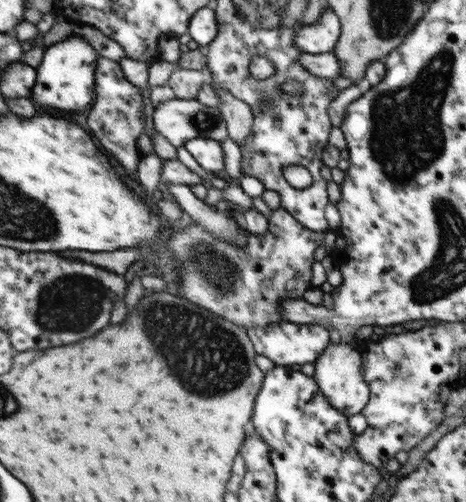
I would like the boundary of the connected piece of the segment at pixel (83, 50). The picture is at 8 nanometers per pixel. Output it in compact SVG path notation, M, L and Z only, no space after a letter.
M73 33L66 39L59 41L45 48L42 60L36 69L37 79L32 87L32 100L36 100L40 104L40 108L56 108L56 110L64 110L64 112L82 112L88 110L96 97L96 76L98 68L98 50L94 50L94 46L84 38L78 38Z

